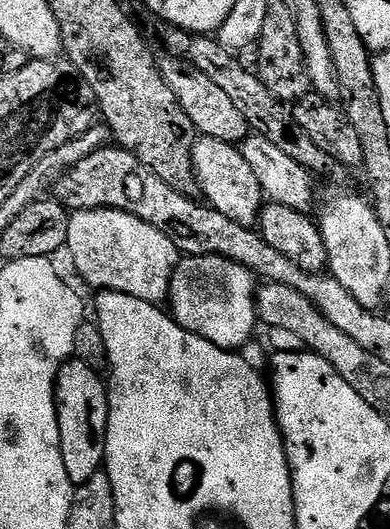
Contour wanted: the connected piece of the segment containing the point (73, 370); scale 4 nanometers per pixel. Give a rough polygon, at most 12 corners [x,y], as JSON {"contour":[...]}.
{"contour":[[79,358],[56,375],[66,474],[104,468],[105,377]]}

